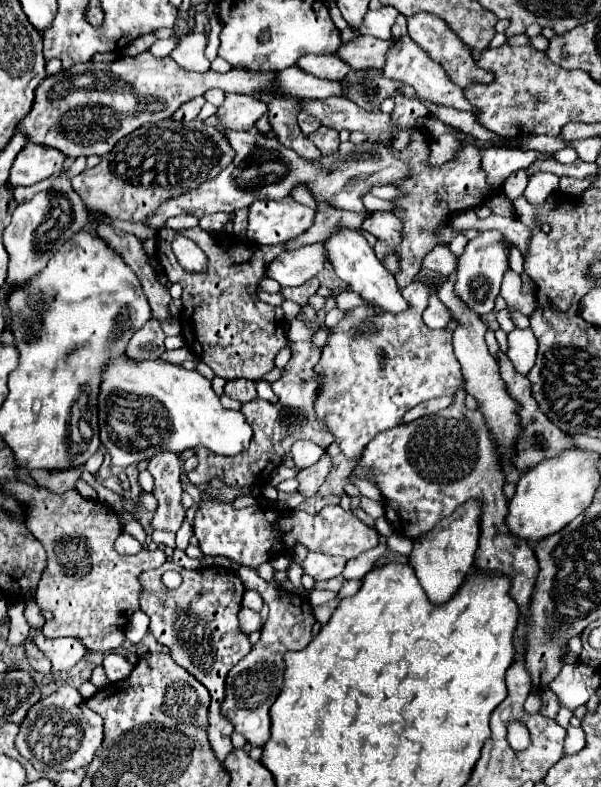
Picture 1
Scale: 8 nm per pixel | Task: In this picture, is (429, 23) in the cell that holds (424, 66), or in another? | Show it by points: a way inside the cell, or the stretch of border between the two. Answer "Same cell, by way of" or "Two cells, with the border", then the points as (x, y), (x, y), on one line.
Two cells, with the border (408, 35), (413, 42), (422, 46), (431, 55), (431, 58), (435, 59), (435, 62), (443, 66), (447, 71), (447, 76), (450, 78)

